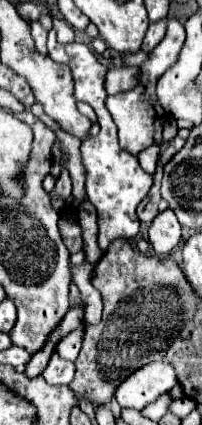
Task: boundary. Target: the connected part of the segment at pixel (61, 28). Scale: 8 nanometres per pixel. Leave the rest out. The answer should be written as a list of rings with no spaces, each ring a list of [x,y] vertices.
[[[53,18],[53,28],[55,28],[55,32],[57,32],[57,40],[59,40],[61,44],[73,42],[75,34],[73,34],[73,28],[71,28],[71,26],[67,24],[67,22],[63,22],[63,20],[57,20],[57,18]]]

